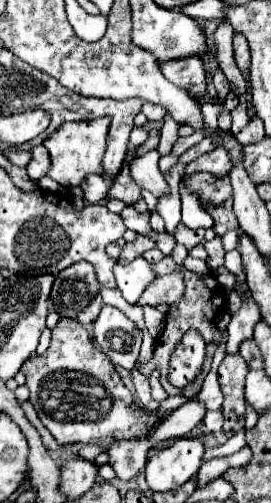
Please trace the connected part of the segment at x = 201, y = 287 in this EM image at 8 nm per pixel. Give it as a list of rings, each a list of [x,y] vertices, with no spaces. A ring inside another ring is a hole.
[[[168,255],[168,257],[164,257],[162,261],[154,263],[154,265],[152,265],[152,271],[154,271],[156,277],[159,277],[162,273],[174,273],[174,271],[180,271],[180,273],[184,275],[186,291],[184,291],[182,301],[180,301],[178,305],[172,305],[172,307],[168,309],[168,313],[166,313],[166,327],[164,327],[162,335],[156,339],[156,345],[154,345],[154,357],[152,357],[152,361],[150,361],[150,363],[146,363],[140,371],[142,371],[142,375],[150,377],[152,369],[154,369],[156,365],[160,365],[160,367],[162,367],[160,383],[162,383],[162,387],[164,387],[164,391],[166,391],[168,395],[194,397],[194,395],[200,391],[204,377],[208,375],[210,365],[212,365],[214,351],[220,347],[222,337],[224,337],[224,333],[216,327],[216,321],[214,321],[214,319],[218,317],[218,313],[220,313],[220,311],[224,309],[224,305],[226,305],[226,293],[224,293],[222,285],[216,281],[216,277],[214,277],[212,273],[208,273],[208,275],[196,275],[194,271],[188,271],[188,269],[184,269],[184,267],[176,265],[176,263],[174,263],[174,259],[172,259],[170,255]],[[188,329],[196,329],[196,331],[202,335],[202,339],[206,341],[206,361],[204,361],[204,365],[202,365],[202,369],[200,369],[200,375],[198,375],[192,383],[188,383],[186,387],[178,389],[178,387],[170,385],[170,381],[168,381],[168,361],[170,361],[170,357],[172,357],[172,349],[178,345],[178,341],[182,339],[182,335],[184,335]]]

